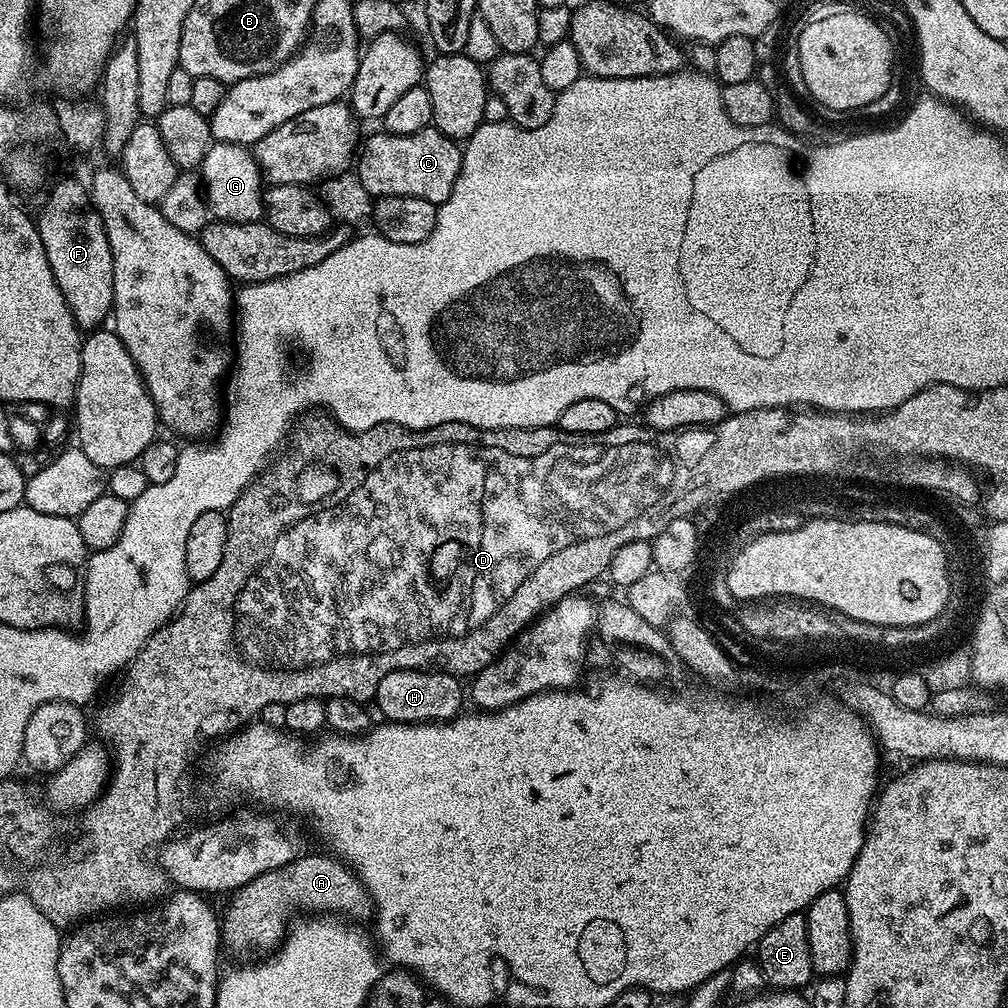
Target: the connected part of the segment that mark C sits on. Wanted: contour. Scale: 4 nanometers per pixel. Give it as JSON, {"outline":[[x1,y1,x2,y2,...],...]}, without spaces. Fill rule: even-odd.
{"outline":[[435,126,401,136,377,130,365,144,363,141,359,145,354,172,372,198,413,196,426,198,426,202,439,206,448,201,458,182,461,155,461,145,441,134]]}

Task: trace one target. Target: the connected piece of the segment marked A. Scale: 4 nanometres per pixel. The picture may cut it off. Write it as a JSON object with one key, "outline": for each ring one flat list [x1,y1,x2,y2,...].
{"outline":[[327,854,328,856,304,856,301,860,298,858,293,859,290,864,287,865,286,870,279,871,268,871,263,875,260,875,255,880,250,881,249,884,245,885,239,891,231,897,233,899,228,904,228,909,222,912,222,940,225,945,228,944,236,952,256,952,259,948,269,948,269,950,275,949,277,945,281,943,282,937,286,932,286,924,284,928,284,904,289,904,292,908,340,908,339,915,344,918,355,918,357,921,364,922,364,919,373,915,374,909,372,907,372,896,369,894,364,885,360,882,360,877,344,863,343,860,337,858,335,855]]}

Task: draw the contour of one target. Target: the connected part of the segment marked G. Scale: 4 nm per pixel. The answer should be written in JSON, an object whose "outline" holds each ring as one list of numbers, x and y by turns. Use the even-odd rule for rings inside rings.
{"outline":[[213,143,204,156,202,172,206,177,206,199,215,219,239,224,254,224,265,219,264,198,260,188,262,173,253,153,245,145]]}

